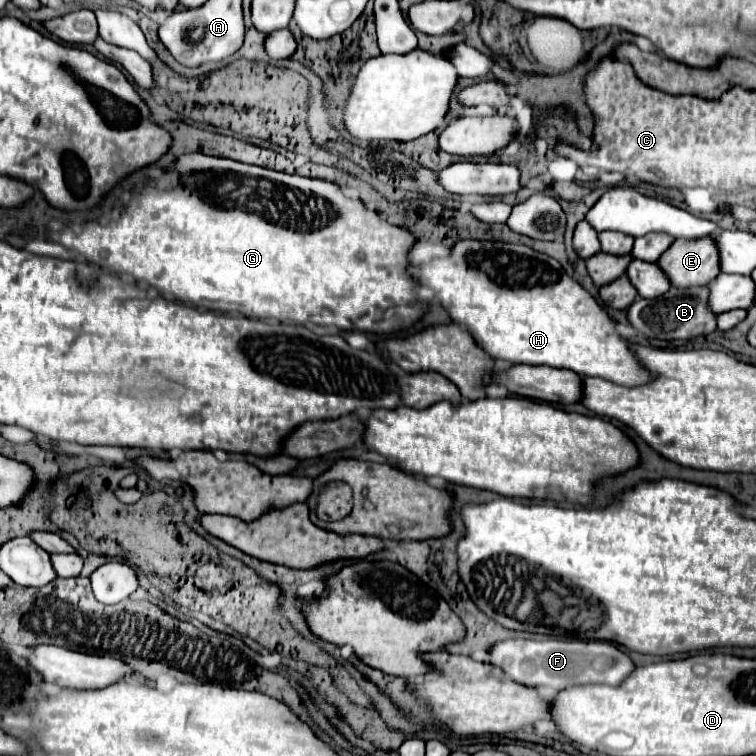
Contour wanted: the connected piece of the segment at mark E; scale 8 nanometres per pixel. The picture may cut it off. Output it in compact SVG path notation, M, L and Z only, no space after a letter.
M711 236L703 240L675 240L657 260L657 266L675 288L707 286L719 274L719 256Z

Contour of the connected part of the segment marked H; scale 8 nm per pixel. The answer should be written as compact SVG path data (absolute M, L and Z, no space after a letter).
M457 240L447 258L433 258L431 262L411 266L409 272L419 286L427 286L435 292L435 300L447 310L451 320L465 328L475 344L493 360L567 368L579 376L597 376L623 386L639 384L639 380L643 380L643 372L639 372L631 348L625 338L615 332L605 310L587 290L565 274L557 260L547 254L535 252L523 244L507 244L499 240Z

